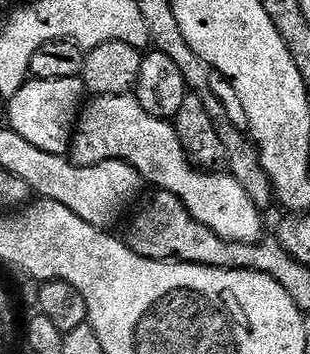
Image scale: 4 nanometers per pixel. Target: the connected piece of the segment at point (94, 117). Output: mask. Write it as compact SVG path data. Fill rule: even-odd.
M130 94L95 97L85 103L78 116L74 141L68 151L76 166L95 166L101 162L127 162L158 190L175 194L197 222L229 242L257 243L263 237L263 211L248 197L248 192L228 172L203 172L190 163L180 144L177 129L167 119L154 118Z

